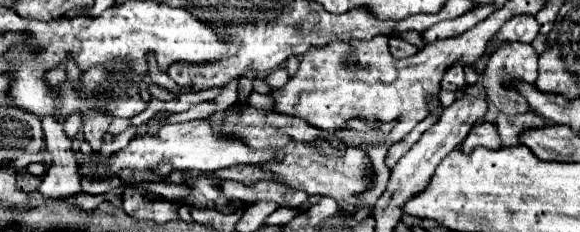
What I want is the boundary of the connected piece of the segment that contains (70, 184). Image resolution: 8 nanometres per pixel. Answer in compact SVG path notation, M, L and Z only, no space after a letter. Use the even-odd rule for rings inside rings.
M44 117L42 127L46 135L46 149L52 155L52 165L48 167L38 191L50 199L64 199L82 193L72 141L66 137L62 123L54 117Z

